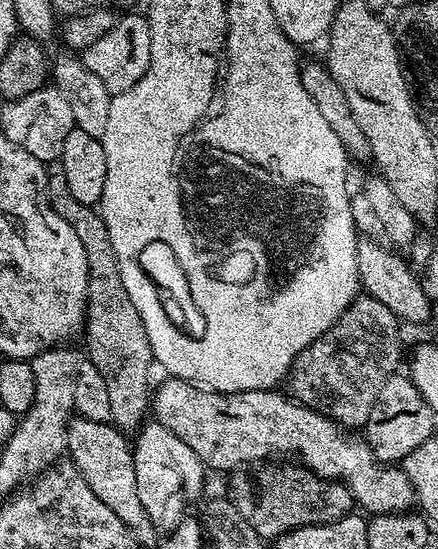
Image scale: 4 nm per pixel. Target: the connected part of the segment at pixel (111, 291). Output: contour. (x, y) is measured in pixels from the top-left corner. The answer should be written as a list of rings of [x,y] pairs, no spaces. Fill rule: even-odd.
[[[63,172],[49,173],[48,202],[54,208],[54,212],[63,216],[70,224],[70,228],[74,228],[78,240],[82,240],[82,248],[86,248],[88,269],[86,358],[94,364],[94,368],[98,368],[98,372],[102,372],[102,376],[106,376],[106,392],[110,395],[112,413],[111,425],[124,432],[135,431],[145,421],[150,410],[148,373],[154,370],[152,349],[146,336],[146,328],[142,324],[142,316],[138,316],[138,308],[134,308],[134,304],[130,304],[130,296],[126,296],[126,284],[122,284],[114,244],[110,244],[110,232],[103,217],[93,207],[74,200]]]

